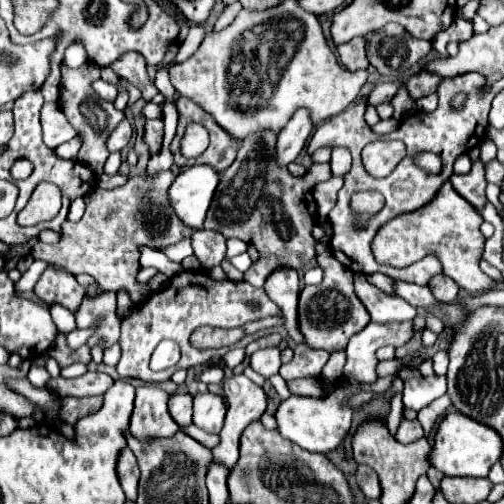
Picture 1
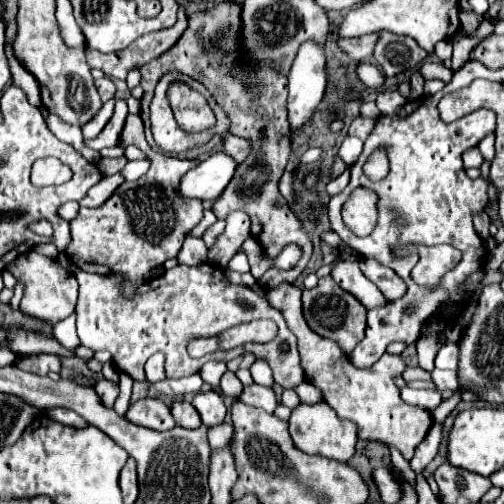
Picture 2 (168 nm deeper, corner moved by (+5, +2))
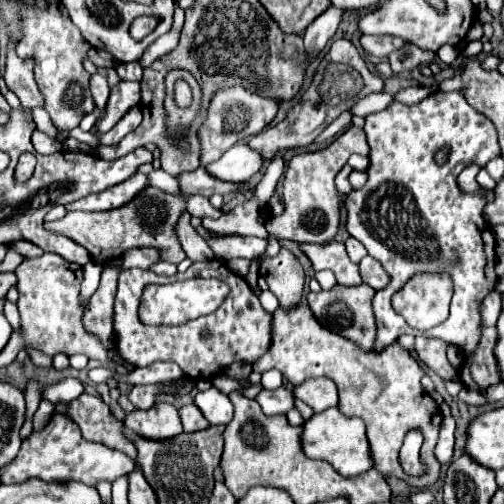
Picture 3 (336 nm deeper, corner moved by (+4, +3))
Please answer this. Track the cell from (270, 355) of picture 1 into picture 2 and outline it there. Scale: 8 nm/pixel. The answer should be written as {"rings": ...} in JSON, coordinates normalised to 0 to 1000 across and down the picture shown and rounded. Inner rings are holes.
{"rings":[[[508,710],[504,714],[504,722],[496,726],[496,742],[500,742],[504,758],[516,762],[516,766],[540,766],[544,762],[544,746],[540,746],[536,722],[524,710]]]}

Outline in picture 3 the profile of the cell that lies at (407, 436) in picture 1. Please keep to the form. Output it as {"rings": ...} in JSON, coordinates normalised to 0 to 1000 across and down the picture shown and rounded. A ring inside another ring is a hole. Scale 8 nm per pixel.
{"rings":[[[585,609],[577,617],[550,613],[542,621],[542,685],[518,712],[510,712],[510,720],[502,720],[502,736],[526,740],[534,732],[554,732],[581,764],[621,748],[661,752],[673,772],[673,815],[692,827],[708,823],[728,843],[728,871],[748,935],[780,942],[831,970],[859,966],[871,954],[875,919],[867,915],[859,891],[867,883],[879,831],[875,812],[835,768],[835,748],[843,736],[792,681],[776,681],[756,700],[720,696],[708,681],[645,653],[613,609]],[[815,851],[835,851],[843,859],[843,919],[851,923],[851,938],[835,950],[804,942],[792,919],[800,867]]]}

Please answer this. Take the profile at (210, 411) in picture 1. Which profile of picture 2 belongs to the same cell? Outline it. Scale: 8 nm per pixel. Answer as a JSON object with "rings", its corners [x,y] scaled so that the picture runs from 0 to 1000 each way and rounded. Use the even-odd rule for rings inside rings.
{"rings":[[[413,774],[413,778],[389,782],[385,794],[381,794],[381,806],[393,813],[405,845],[433,845],[433,841],[444,837],[448,806],[444,806],[433,778]]]}

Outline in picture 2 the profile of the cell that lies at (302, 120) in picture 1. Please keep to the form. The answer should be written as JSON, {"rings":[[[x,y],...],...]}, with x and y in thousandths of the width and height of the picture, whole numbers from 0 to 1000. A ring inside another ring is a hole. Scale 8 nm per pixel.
{"rings":[[[619,83],[595,91],[571,151],[571,246],[579,262],[607,250],[647,179],[643,99]]]}

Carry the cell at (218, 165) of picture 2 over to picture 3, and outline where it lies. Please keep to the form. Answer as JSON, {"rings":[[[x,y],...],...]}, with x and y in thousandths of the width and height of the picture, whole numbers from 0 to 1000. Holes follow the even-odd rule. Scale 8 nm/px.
{"rings":[[[470,284],[454,292],[435,319],[411,327],[411,339],[442,359],[494,359],[502,347],[514,343],[526,315],[514,300],[498,296],[490,284]]]}

